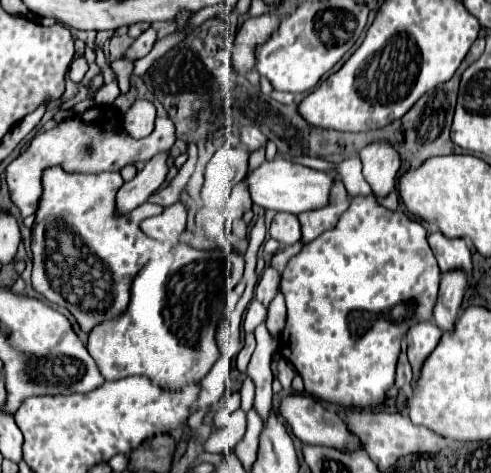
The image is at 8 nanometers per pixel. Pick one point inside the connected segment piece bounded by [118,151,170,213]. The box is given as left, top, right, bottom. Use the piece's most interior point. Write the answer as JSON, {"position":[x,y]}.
{"position":[151,176]}

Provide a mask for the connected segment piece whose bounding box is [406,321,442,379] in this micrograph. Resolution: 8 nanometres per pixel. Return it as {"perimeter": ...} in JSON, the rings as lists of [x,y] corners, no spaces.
{"perimeter":[[[422,321],[420,325],[414,325],[406,333],[408,359],[410,359],[410,365],[414,369],[414,379],[418,377],[424,359],[432,353],[432,349],[436,349],[440,337],[442,337],[442,331],[432,321]]]}

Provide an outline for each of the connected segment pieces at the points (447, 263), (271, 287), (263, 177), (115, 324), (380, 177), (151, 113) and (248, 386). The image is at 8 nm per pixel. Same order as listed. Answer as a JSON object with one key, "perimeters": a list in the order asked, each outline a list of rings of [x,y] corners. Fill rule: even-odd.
{"perimeters":[[[[436,231],[428,235],[428,243],[442,271],[448,269],[466,269],[468,273],[472,271],[472,255],[464,239],[448,239],[440,231]]],[[[266,267],[258,279],[258,285],[256,285],[256,293],[254,293],[254,299],[260,301],[262,305],[270,305],[270,301],[276,297],[278,293],[278,283],[280,283],[280,273],[274,269],[274,267]]],[[[272,159],[264,161],[258,169],[250,171],[246,177],[248,193],[254,205],[260,205],[262,209],[274,209],[274,211],[286,211],[286,213],[302,213],[308,209],[318,209],[328,203],[332,179],[324,171],[316,171],[286,159]]],[[[174,243],[166,251],[154,255],[134,277],[126,313],[114,321],[96,325],[96,329],[90,331],[86,349],[94,357],[104,379],[118,381],[124,377],[142,375],[154,381],[158,387],[172,391],[180,391],[190,383],[200,383],[220,357],[220,347],[216,341],[218,323],[226,307],[226,295],[238,285],[242,275],[244,255],[232,245],[204,251],[194,249],[186,243]]],[[[372,141],[360,149],[360,159],[364,165],[364,177],[370,183],[374,195],[384,197],[396,187],[396,177],[400,169],[400,155],[388,141]]],[[[134,101],[132,107],[122,117],[122,127],[128,131],[130,137],[142,139],[152,133],[154,119],[156,119],[156,109],[150,101]]],[[[250,379],[242,385],[242,389],[240,389],[240,399],[242,399],[240,409],[242,409],[244,413],[250,411],[250,407],[252,407],[252,399],[254,399],[254,385],[250,383]]]]}

